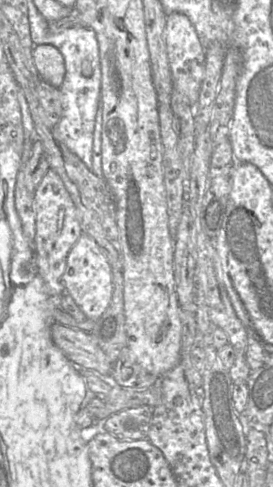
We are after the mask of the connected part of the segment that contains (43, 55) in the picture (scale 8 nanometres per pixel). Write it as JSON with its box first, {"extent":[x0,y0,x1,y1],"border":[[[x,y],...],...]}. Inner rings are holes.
{"extent":[33,44,65,87],"border":[[[49,44],[35,45],[33,61],[42,79],[59,87],[65,76],[65,62],[60,51]]]}

